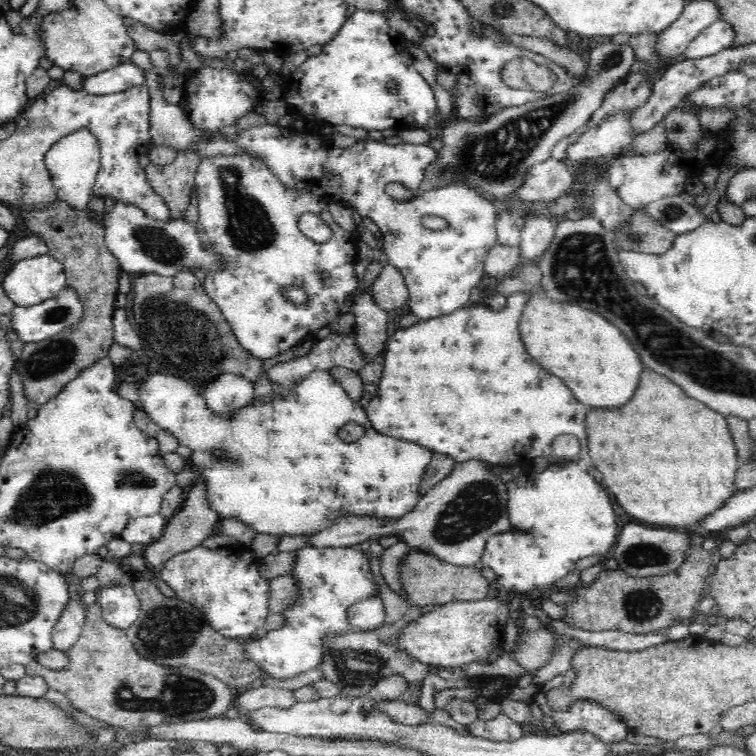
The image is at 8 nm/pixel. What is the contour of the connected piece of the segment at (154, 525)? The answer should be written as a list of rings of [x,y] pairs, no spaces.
[[[160,513],[130,519],[119,536],[130,544],[149,545],[161,537],[164,528],[166,528],[167,519]]]

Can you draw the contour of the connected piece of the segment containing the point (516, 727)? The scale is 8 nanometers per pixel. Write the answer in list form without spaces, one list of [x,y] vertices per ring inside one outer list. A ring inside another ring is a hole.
[[[500,713],[496,718],[483,721],[475,721],[467,726],[468,733],[488,740],[508,742],[522,738],[524,734],[523,724],[512,721],[506,714]]]

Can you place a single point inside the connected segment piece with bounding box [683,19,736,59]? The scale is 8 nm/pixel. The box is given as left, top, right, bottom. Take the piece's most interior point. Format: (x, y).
(720, 35)

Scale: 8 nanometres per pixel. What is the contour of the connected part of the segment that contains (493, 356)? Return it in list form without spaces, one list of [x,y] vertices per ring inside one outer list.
[[[528,291],[515,292],[507,297],[508,301],[506,306],[502,310],[498,310],[498,312],[490,310],[484,303],[471,304],[469,307],[460,308],[452,314],[418,321],[405,329],[401,329],[401,327],[396,329],[391,336],[390,342],[387,342],[386,352],[384,352],[384,368],[381,381],[378,384],[379,389],[376,397],[372,397],[369,400],[366,408],[372,426],[382,434],[406,440],[410,443],[417,443],[423,448],[430,449],[432,452],[450,455],[450,457],[458,462],[478,459],[490,465],[507,465],[510,462],[516,462],[516,460],[521,461],[524,458],[530,460],[530,458],[535,459],[539,456],[552,456],[552,444],[561,434],[572,434],[572,436],[576,436],[580,440],[582,452],[584,450],[588,452],[588,446],[586,446],[586,438],[584,436],[586,436],[587,431],[585,416],[589,413],[590,408],[577,401],[573,392],[564,384],[561,378],[557,376],[550,376],[548,378],[546,369],[536,364],[536,361],[528,354],[524,343],[522,343],[518,324],[527,301],[531,300],[531,295],[532,293]]]

